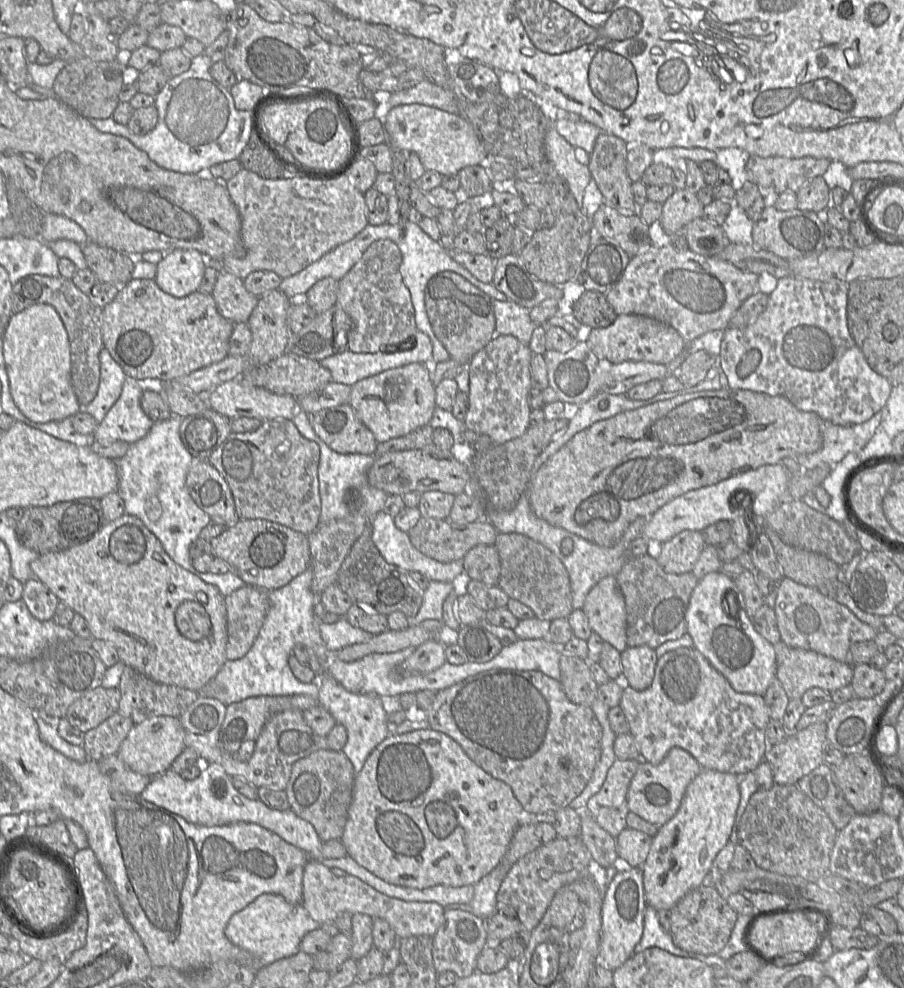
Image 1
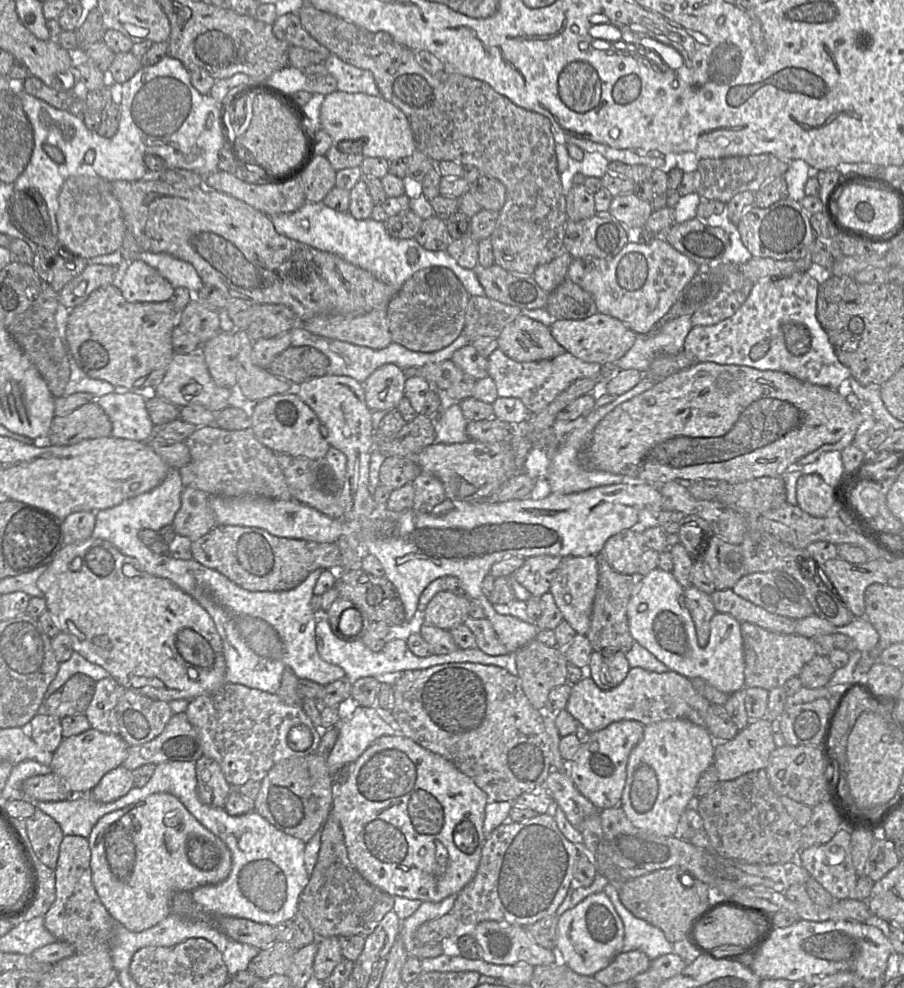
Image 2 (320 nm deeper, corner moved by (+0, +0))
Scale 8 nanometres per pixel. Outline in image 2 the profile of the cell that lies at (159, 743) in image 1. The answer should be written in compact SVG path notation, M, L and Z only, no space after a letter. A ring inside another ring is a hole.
M90 728L78 735L64 738L53 753L51 771L60 776L72 796L88 794L109 771L122 765L129 745L119 734L107 734Z

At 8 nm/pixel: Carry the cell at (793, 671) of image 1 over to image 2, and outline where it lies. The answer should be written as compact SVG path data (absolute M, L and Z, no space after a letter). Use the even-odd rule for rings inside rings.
M748 622L740 623L744 651L745 687L771 690L781 687L788 679L798 677L801 669L816 651L811 639L797 634L774 633Z

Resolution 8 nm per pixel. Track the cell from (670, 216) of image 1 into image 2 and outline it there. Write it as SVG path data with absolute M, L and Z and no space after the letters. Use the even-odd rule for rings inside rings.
M635 193L615 195L608 210L613 218L629 230L645 227L645 223L652 212L651 203L642 200Z

